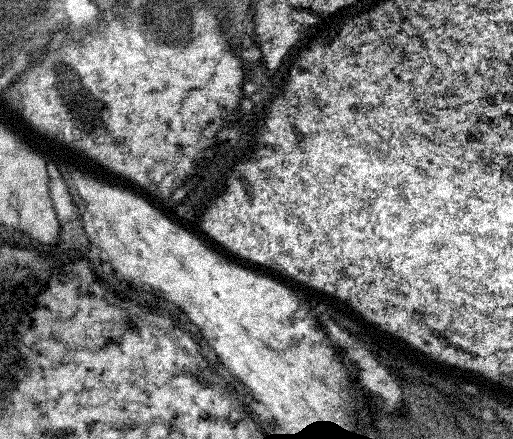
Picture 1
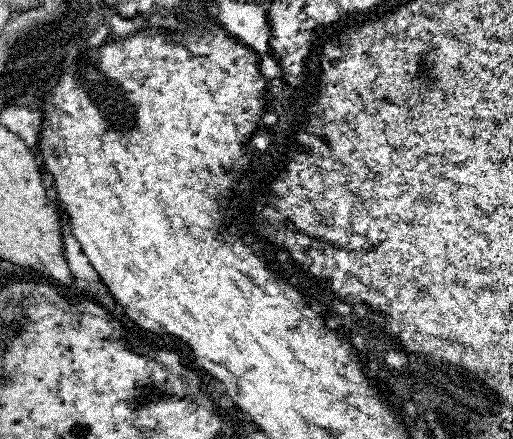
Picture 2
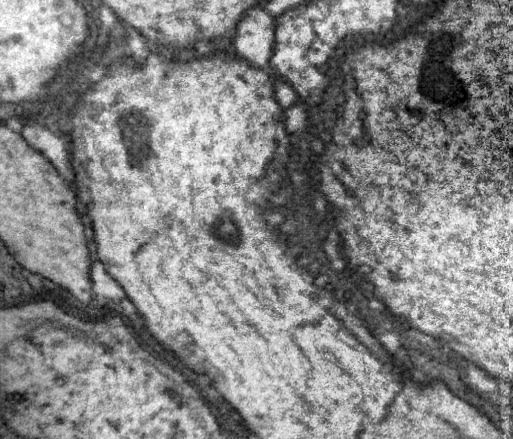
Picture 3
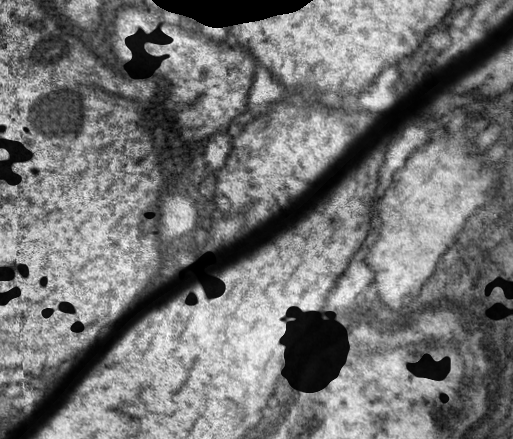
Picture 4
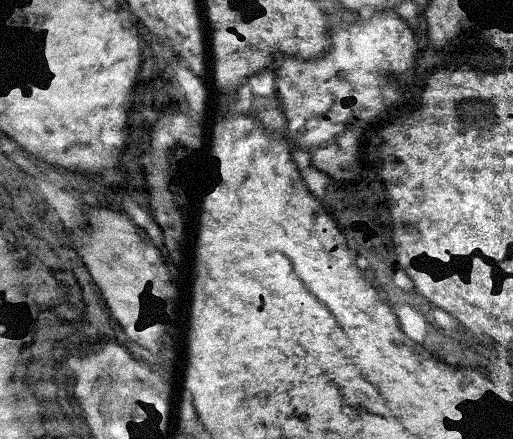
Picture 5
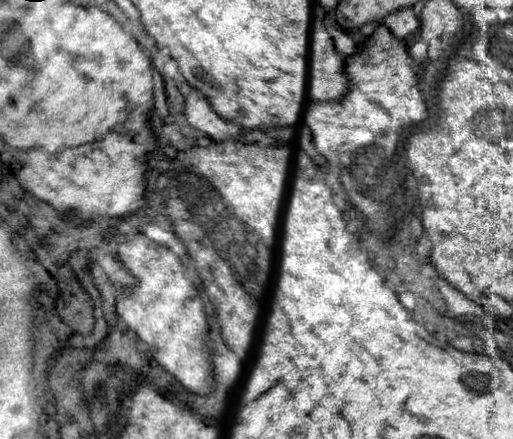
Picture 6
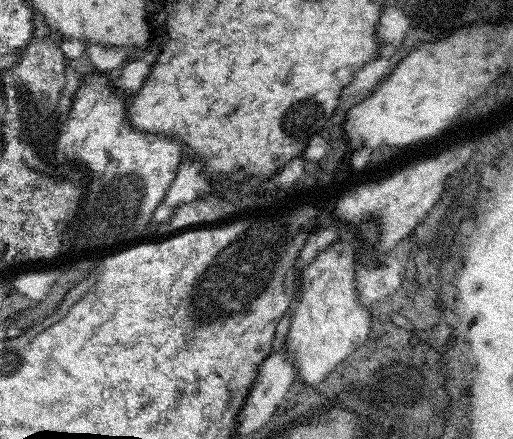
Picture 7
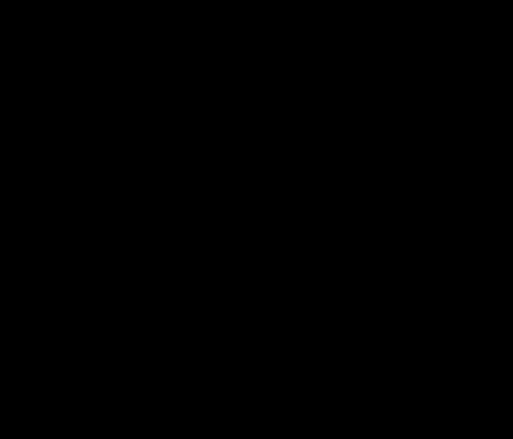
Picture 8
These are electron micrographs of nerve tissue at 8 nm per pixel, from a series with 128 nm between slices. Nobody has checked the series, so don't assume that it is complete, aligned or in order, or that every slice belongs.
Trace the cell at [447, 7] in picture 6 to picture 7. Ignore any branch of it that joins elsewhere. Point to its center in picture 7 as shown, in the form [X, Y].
[40, 71]

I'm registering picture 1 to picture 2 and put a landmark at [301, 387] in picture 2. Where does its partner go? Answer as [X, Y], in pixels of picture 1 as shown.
[309, 373]

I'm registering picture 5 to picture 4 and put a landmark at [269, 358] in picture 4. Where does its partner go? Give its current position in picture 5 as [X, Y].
[196, 377]

